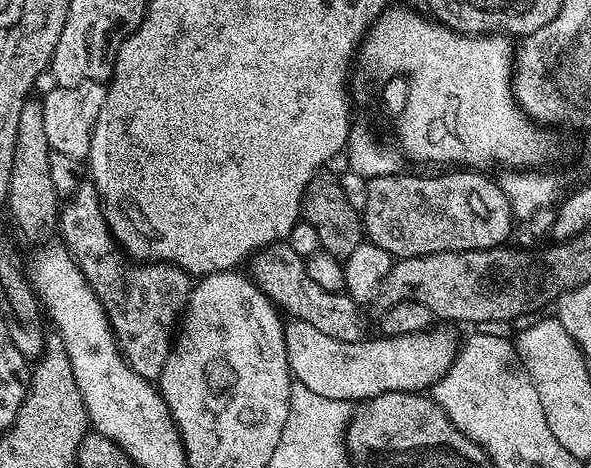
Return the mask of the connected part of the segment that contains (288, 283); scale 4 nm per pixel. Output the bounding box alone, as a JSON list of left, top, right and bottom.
[252,243,363,343]

